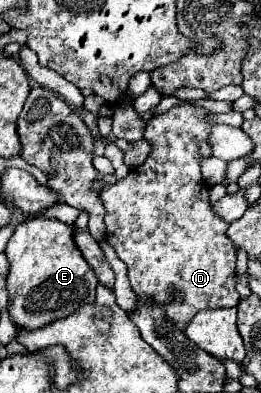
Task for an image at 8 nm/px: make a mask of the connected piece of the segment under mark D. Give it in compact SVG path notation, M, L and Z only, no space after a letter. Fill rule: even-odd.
M190 101L168 109L164 115L154 115L144 131L144 139L152 145L148 159L136 169L130 169L124 179L100 191L106 209L106 241L126 263L134 293L140 299L146 297L162 303L168 319L176 321L180 329L202 309L236 307L240 301L236 291L236 249L226 237L228 223L216 217L206 191L202 191L206 181L200 169L200 143L206 141L214 127L214 123L206 119L208 115L210 111Z

